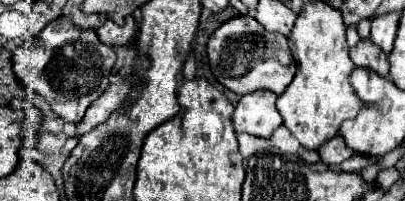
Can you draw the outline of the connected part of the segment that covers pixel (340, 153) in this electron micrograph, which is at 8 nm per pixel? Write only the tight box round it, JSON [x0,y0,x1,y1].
[317,137,355,167]

